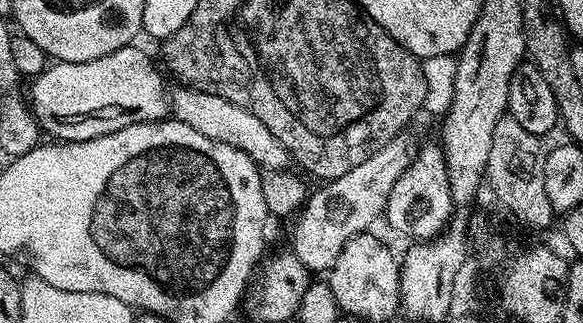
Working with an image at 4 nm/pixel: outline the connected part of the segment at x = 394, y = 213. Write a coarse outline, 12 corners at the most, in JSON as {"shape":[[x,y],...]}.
{"shape":[[422,145],[391,188],[384,221],[437,237],[454,213],[445,153]]}

